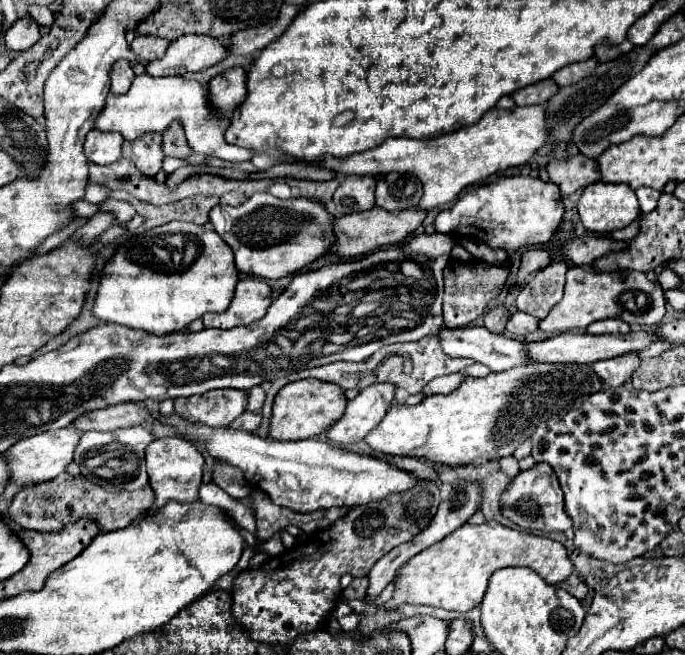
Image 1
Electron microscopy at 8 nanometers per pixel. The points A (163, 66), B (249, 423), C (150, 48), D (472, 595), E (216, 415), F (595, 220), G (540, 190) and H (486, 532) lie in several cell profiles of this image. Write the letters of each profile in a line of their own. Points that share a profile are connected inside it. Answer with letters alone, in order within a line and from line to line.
A
B
C
D H
E
F
G

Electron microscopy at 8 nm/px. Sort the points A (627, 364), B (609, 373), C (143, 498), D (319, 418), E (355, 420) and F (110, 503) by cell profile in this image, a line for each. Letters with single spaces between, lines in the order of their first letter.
A B
C F
D
E

